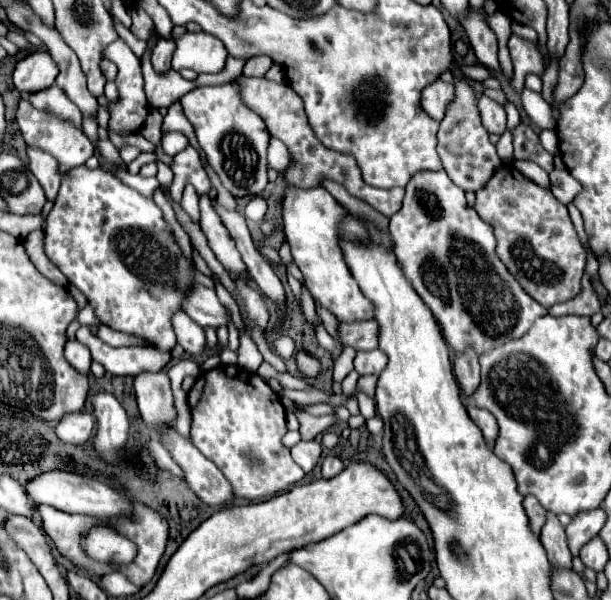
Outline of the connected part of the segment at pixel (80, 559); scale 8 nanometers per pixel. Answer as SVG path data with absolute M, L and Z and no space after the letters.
M37 506L37 514L41 516L43 530L45 530L45 534L49 534L55 548L63 556L67 556L73 564L77 564L77 566L81 566L81 568L85 568L97 576L105 576L105 574L113 572L113 566L109 566L109 564L101 566L97 562L91 562L79 546L81 534L87 532L97 518L65 514L65 512L59 512L51 506Z

